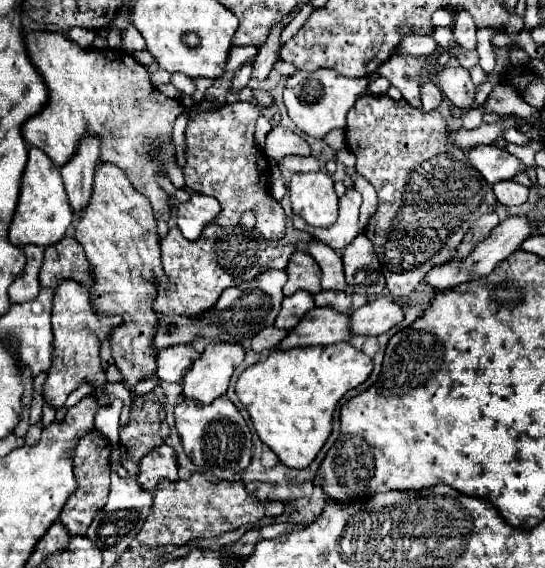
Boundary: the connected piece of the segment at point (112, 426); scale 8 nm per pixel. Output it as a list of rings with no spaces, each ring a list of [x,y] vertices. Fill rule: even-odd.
[[[115,400],[109,406],[99,408],[95,416],[95,430],[99,430],[111,444],[117,444],[119,440],[119,414],[121,414],[123,402]]]

